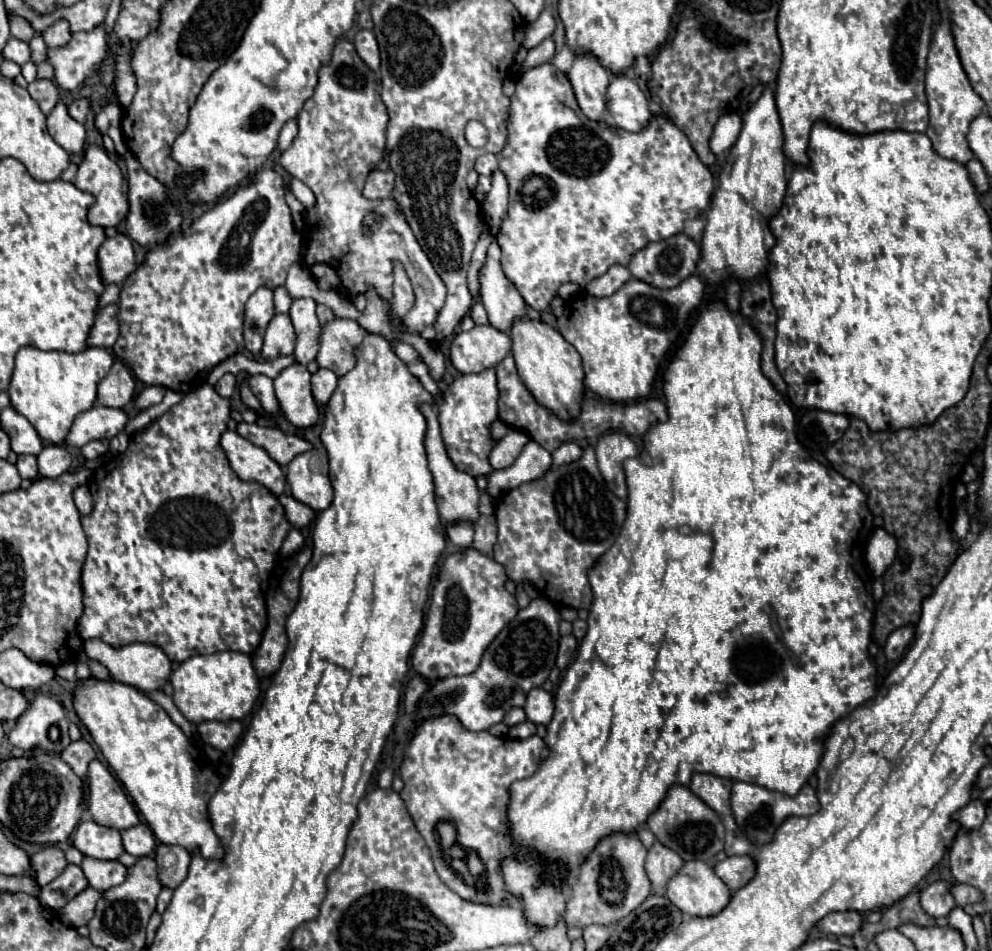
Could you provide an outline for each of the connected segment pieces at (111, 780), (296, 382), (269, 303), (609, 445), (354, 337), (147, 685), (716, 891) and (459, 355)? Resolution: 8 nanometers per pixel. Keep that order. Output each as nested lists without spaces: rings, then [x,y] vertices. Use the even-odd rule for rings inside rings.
[[[101,761],[89,763],[89,813],[103,827],[129,829],[139,823],[133,803],[127,799],[123,785],[111,775]]]
[[[293,363],[275,379],[275,395],[285,419],[295,427],[309,427],[319,421],[319,409],[311,395],[311,373],[305,365]]]
[[[259,287],[245,305],[245,349],[253,355],[261,351],[265,329],[275,315],[273,291],[269,287]]]
[[[607,433],[597,441],[595,453],[607,487],[619,499],[627,499],[627,485],[621,465],[625,459],[637,455],[637,445],[625,433]]]
[[[333,319],[321,329],[321,349],[317,355],[319,367],[331,369],[337,377],[349,373],[355,363],[355,349],[365,337],[365,329],[353,319]]]
[[[89,639],[85,643],[85,653],[95,659],[101,661],[107,669],[113,681],[121,681],[121,683],[129,683],[141,691],[155,691],[161,689],[163,683],[169,679],[171,675],[171,661],[167,659],[167,655],[163,653],[161,647],[151,645],[151,643],[131,643],[125,647],[111,647],[99,639]]]
[[[687,861],[679,873],[669,879],[667,899],[691,917],[709,917],[729,903],[731,891],[713,875],[713,867],[705,861]]]
[[[475,325],[471,331],[459,331],[451,343],[451,363],[459,373],[479,373],[485,367],[495,367],[511,351],[511,337],[491,325]]]

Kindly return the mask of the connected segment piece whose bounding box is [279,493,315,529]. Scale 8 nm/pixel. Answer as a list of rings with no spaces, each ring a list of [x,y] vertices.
[[[283,493],[283,495],[279,495],[279,501],[285,507],[285,515],[287,515],[287,519],[289,519],[289,523],[293,527],[301,529],[301,527],[305,527],[305,525],[309,525],[313,521],[315,511],[309,505],[297,501],[293,495]]]

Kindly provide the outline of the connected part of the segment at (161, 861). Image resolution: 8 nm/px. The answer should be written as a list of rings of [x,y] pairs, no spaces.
[[[159,845],[155,849],[155,861],[159,865],[159,879],[165,887],[175,889],[187,875],[191,853],[181,845]]]

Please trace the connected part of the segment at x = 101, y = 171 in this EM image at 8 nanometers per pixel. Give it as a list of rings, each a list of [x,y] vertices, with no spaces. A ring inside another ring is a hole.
[[[93,143],[85,149],[85,157],[83,157],[79,171],[77,171],[75,187],[91,193],[95,197],[95,203],[89,207],[89,213],[87,213],[87,219],[91,225],[115,227],[127,217],[129,203],[127,203],[127,195],[123,193],[123,173],[119,169],[119,165],[107,155],[107,151],[103,147]]]

